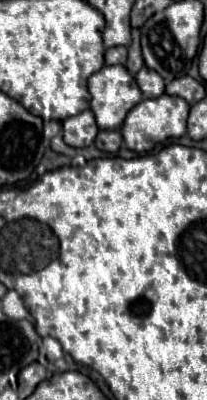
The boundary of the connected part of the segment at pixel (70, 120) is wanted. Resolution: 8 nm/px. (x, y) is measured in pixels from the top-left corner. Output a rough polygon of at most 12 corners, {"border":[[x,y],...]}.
{"border":[[91,111],[63,121],[63,139],[71,147],[89,147],[97,135]]}

